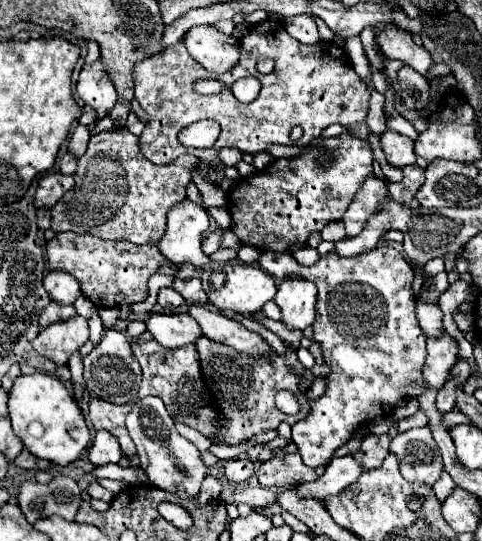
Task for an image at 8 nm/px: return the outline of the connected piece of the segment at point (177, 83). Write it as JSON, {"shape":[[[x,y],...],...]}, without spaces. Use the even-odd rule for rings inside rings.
{"shape":[[[268,18],[256,26],[250,26],[248,34],[240,40],[240,60],[234,70],[228,70],[220,76],[222,82],[226,82],[226,90],[212,96],[202,96],[192,90],[192,84],[196,78],[214,78],[210,70],[204,70],[190,58],[186,46],[182,42],[144,58],[142,62],[134,64],[134,88],[136,88],[136,100],[148,114],[148,124],[144,132],[140,134],[140,148],[142,154],[156,162],[156,164],[168,164],[176,160],[180,154],[190,152],[206,166],[218,164],[220,146],[234,146],[242,152],[262,152],[270,144],[284,144],[294,146],[290,138],[290,130],[294,126],[302,126],[304,136],[298,140],[298,146],[310,144],[314,138],[322,134],[324,128],[330,124],[342,124],[344,128],[364,122],[368,116],[368,100],[370,90],[366,82],[354,72],[350,66],[346,52],[336,42],[320,42],[316,46],[310,46],[310,54],[302,54],[302,44],[294,40],[282,26],[272,26],[272,22],[280,22],[276,18]],[[258,58],[272,58],[274,60],[274,72],[272,74],[260,74],[256,70]],[[254,76],[262,82],[262,90],[258,98],[250,104],[242,104],[234,98],[230,84],[234,84],[240,78]],[[210,118],[216,120],[222,128],[220,138],[216,144],[208,150],[196,150],[196,148],[184,148],[178,142],[180,128],[188,126],[190,122]]]}

